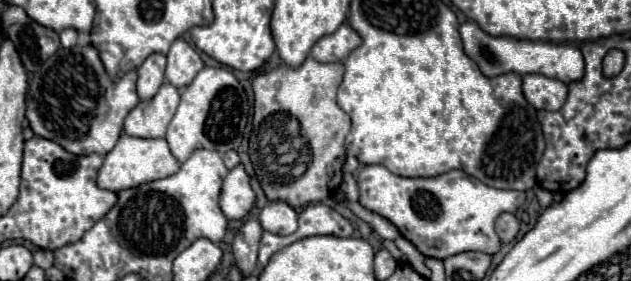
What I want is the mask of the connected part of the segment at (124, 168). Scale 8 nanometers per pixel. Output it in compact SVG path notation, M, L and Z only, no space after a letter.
M122 135L118 139L118 143L114 145L114 149L104 157L104 163L98 171L98 187L106 189L106 191L122 191L122 189L130 189L136 185L144 185L156 179L164 179L174 175L180 169L178 161L174 159L174 155L170 153L170 147L166 143L166 139L140 139L140 137L130 137L130 135Z

